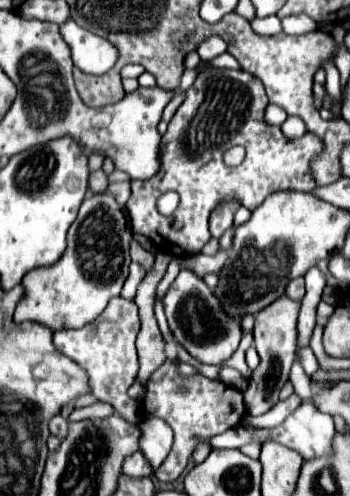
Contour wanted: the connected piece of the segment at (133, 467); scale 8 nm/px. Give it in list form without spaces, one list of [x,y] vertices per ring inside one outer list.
[[[138,450],[130,456],[124,458],[124,464],[122,464],[122,472],[128,474],[128,476],[150,476],[152,474],[152,466],[150,462],[144,458],[144,454]]]

